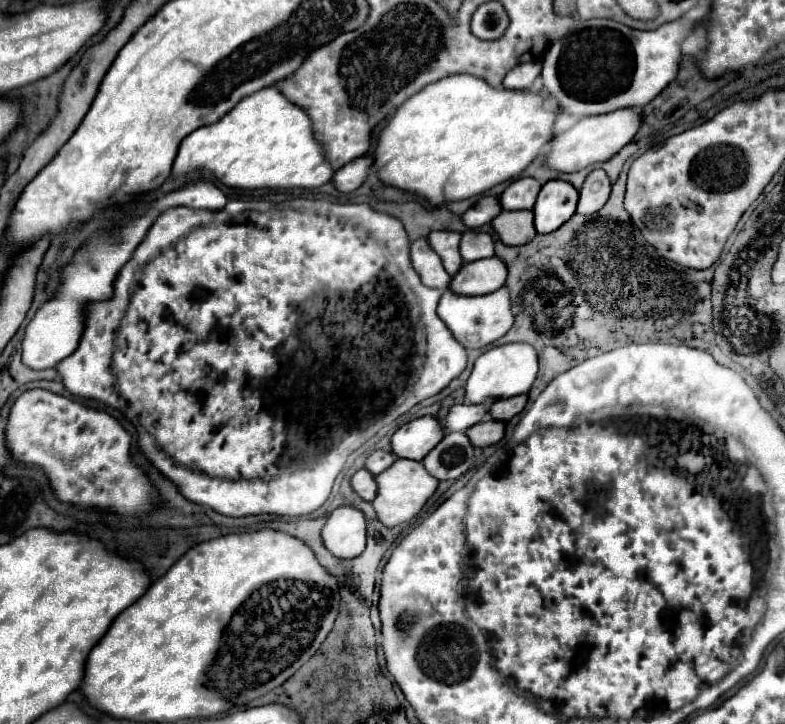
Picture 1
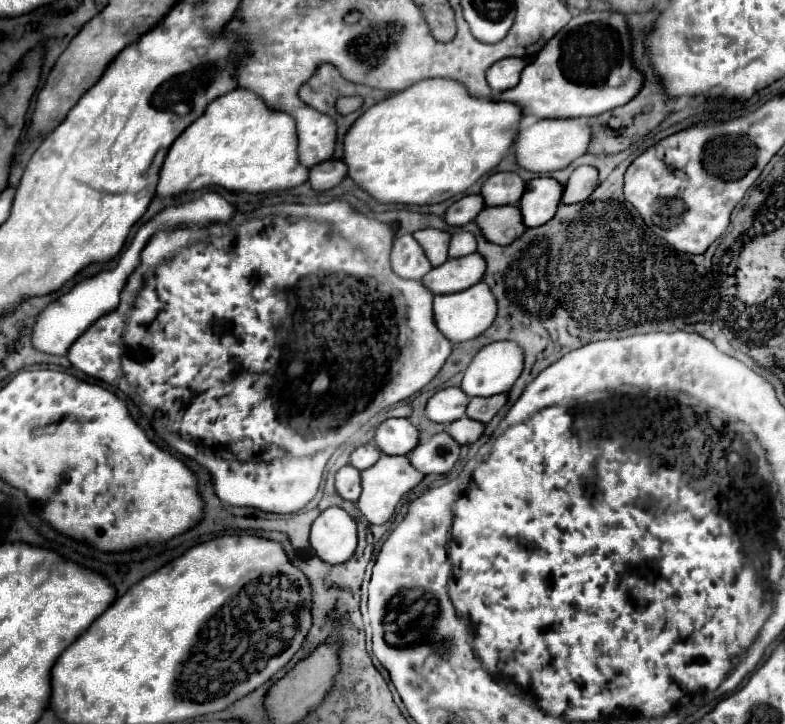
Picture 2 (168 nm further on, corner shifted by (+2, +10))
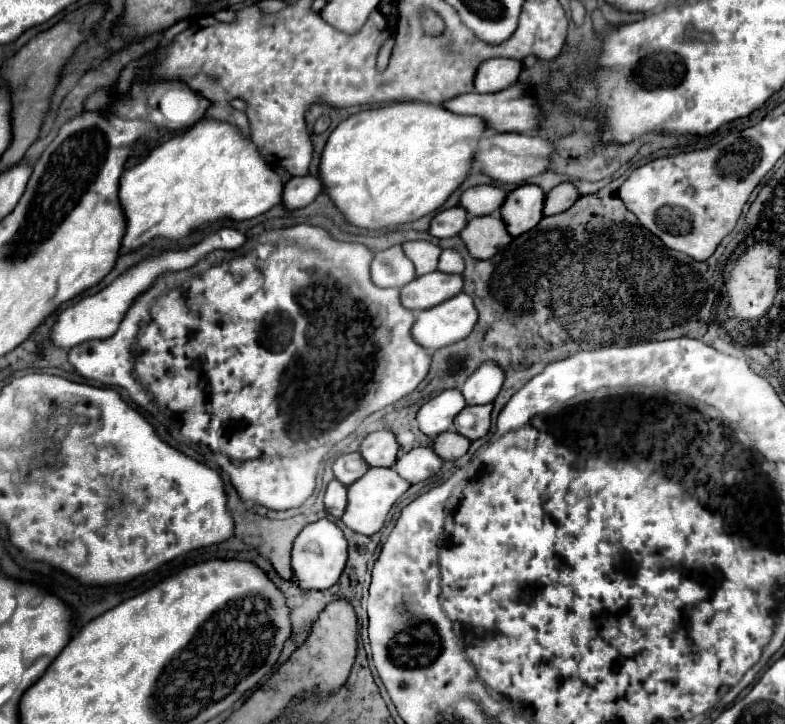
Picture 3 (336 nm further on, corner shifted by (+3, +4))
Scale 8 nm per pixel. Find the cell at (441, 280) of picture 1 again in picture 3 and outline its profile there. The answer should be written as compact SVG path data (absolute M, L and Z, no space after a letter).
M392 246L388 250L376 252L370 272L374 284L382 288L404 288L408 282L416 278L414 264L408 260L402 246Z

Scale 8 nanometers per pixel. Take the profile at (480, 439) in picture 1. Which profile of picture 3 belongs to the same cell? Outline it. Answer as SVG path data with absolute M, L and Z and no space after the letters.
M450 430L450 432L444 432L442 436L438 436L434 440L432 448L436 450L436 454L440 458L444 458L444 460L456 460L456 458L460 458L460 456L464 456L468 452L470 440L466 436L462 436L462 434L458 434L458 432Z

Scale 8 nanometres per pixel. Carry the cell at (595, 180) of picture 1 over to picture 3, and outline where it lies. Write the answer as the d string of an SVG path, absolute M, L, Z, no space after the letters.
M562 182L562 184L558 184L552 192L546 194L544 214L546 214L546 216L552 216L552 214L566 212L578 198L580 198L578 188L576 188L572 182Z

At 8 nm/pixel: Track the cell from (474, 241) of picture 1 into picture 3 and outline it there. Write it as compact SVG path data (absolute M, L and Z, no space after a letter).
M454 248L444 250L440 254L438 270L446 272L446 274L462 274L464 272L464 258L462 258L462 254L458 250L454 250Z

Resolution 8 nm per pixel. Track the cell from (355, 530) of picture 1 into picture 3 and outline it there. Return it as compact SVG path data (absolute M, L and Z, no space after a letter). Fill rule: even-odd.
M322 518L318 522L308 524L296 538L294 548L292 548L292 568L294 568L294 578L304 586L304 588L330 588L332 584L336 584L338 576L342 574L342 568L346 564L348 558L348 542L342 534L342 530L328 518ZM314 544L318 548L318 552L310 550L308 546Z

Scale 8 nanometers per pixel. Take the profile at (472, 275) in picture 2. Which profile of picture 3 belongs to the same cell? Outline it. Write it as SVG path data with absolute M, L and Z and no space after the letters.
M440 270L424 274L414 278L410 284L406 284L402 292L402 304L410 310L424 310L442 304L444 300L450 300L450 296L456 296L462 292L464 276L462 274L444 274Z

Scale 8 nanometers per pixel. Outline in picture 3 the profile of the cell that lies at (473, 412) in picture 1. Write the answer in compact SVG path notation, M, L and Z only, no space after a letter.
M444 390L438 396L430 398L420 410L418 410L418 424L420 430L432 438L438 434L454 428L454 418L462 412L466 406L464 396L460 390Z

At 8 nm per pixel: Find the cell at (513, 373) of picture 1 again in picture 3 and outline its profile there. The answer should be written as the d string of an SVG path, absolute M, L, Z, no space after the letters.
M484 362L478 368L478 372L474 372L466 380L466 384L462 388L466 404L474 406L474 404L490 404L490 402L494 402L496 396L502 390L504 378L506 378L504 370L498 368L496 362Z

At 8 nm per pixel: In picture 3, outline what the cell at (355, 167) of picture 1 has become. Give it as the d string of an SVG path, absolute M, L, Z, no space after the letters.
M302 176L302 178L290 178L286 182L284 194L282 194L282 202L288 208L304 208L310 202L314 202L314 198L324 190L322 180L318 176Z

